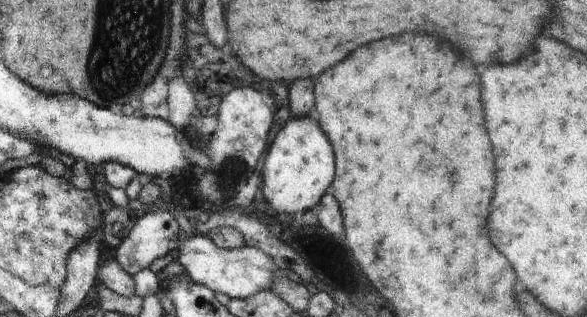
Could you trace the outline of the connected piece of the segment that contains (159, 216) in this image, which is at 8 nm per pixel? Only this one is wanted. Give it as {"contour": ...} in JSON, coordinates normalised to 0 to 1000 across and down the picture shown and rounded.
{"contour":[[[284,662],[233,672],[220,744],[199,779],[198,817],[228,868],[302,776],[303,729],[300,691]]]}

